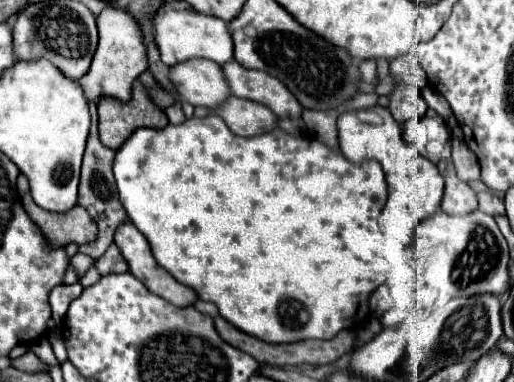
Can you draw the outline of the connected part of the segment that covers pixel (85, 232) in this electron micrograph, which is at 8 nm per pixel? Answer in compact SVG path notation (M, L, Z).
M23 173L17 179L17 191L21 195L21 203L27 215L41 227L41 231L45 233L51 245L55 247L57 245L61 247L67 243L81 245L97 237L97 225L93 223L93 219L83 207L75 205L73 209L65 213L51 213L51 211L37 207L37 203L33 203L33 197L29 195L29 183Z

